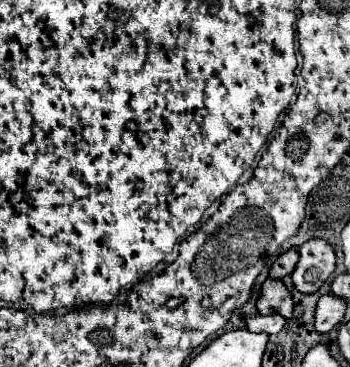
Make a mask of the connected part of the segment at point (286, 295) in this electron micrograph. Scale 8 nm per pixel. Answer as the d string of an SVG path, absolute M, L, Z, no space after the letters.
M267 279L263 283L261 297L257 301L257 309L261 315L279 313L287 319L293 315L293 299L291 299L291 293L287 291L287 287L283 285L283 281Z

